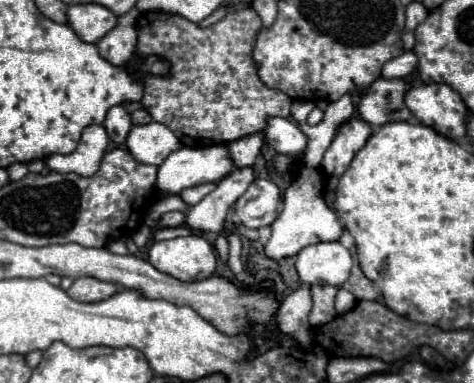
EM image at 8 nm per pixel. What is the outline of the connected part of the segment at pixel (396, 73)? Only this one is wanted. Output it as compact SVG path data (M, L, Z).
M405 51L401 57L395 57L387 61L381 67L381 77L383 79L405 79L417 65L417 55L413 51Z

